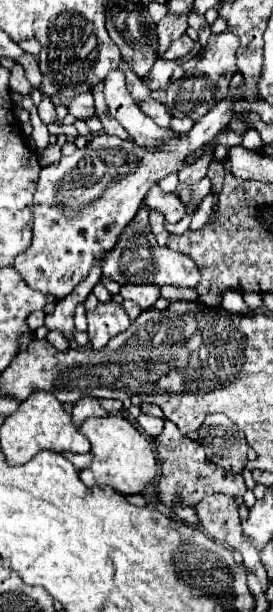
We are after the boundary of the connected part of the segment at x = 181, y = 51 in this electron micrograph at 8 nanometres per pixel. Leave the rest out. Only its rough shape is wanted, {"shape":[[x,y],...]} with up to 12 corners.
{"shape":[[182,35],[166,49],[162,59],[180,59],[192,51],[192,41]]}

